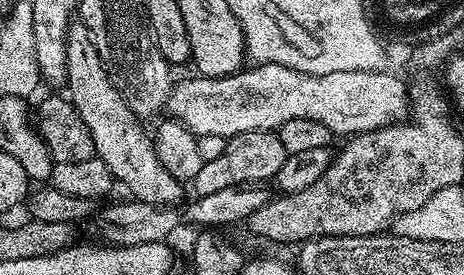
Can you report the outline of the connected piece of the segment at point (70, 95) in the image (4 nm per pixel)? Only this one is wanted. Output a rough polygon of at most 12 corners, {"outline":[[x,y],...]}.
{"outline":[[79,21],[65,39],[66,95],[95,158],[133,200],[179,204],[149,132],[108,79]]}

